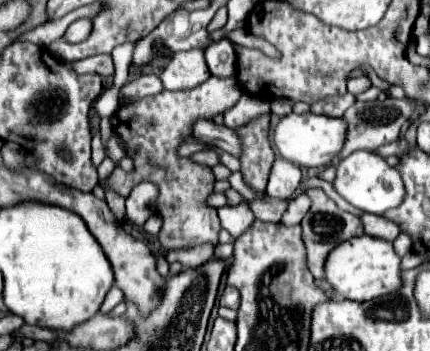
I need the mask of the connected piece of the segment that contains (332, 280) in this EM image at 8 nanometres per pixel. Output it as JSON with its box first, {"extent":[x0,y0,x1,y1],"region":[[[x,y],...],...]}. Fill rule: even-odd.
{"extent":[326,235,402,301],"region":[[[362,235],[344,245],[338,245],[326,265],[326,281],[336,289],[338,295],[352,301],[370,301],[388,293],[394,293],[402,287],[402,257],[394,251],[392,241]]]}

